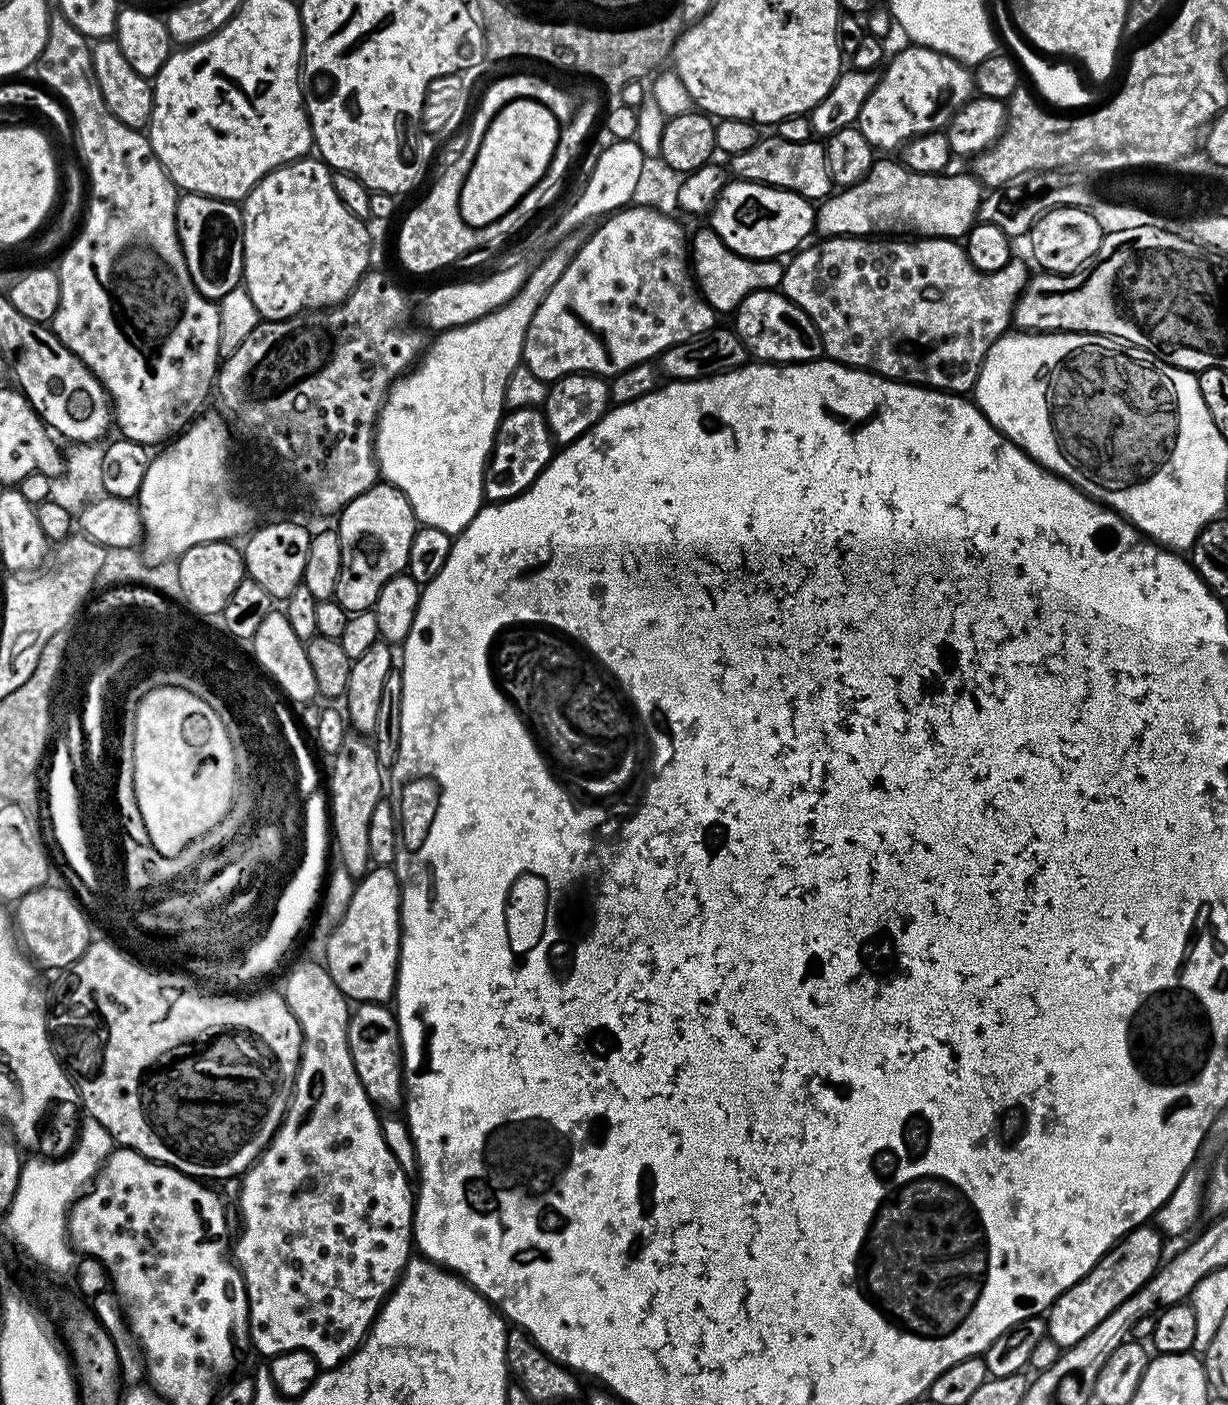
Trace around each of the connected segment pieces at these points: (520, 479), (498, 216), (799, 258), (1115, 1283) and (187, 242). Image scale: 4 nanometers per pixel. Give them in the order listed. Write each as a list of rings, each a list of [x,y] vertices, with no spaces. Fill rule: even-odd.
[[[520,406],[514,411],[517,412],[509,411],[501,419],[496,429],[496,443],[492,445],[492,455],[488,457],[488,466],[484,470],[484,494],[492,502],[512,500],[526,491],[539,478],[550,456],[550,433],[543,411],[536,406]]]
[[[531,98],[512,100],[505,104],[504,109],[493,118],[484,132],[484,137],[480,139],[472,164],[467,165],[466,182],[462,186],[460,195],[460,213],[466,223],[472,228],[487,228],[508,215],[516,207],[517,202],[534,186],[534,182],[542,178],[556,149],[556,139],[561,134],[561,125],[544,104],[539,104]]]
[[[833,236],[821,239],[818,246],[807,248],[797,251],[787,261],[782,292],[815,322],[816,328],[820,332],[823,355],[829,360],[835,360],[838,364],[847,364],[854,368],[867,370],[873,374],[889,376],[898,382],[912,381],[917,385],[927,386],[932,390],[943,390],[953,394],[971,393],[975,389],[977,378],[980,376],[980,366],[984,363],[985,354],[999,336],[1005,335],[1009,331],[1010,325],[1008,323],[1012,320],[1012,311],[1015,310],[1016,303],[1021,299],[1018,294],[1018,288],[1014,288],[1012,292],[1008,290],[1008,280],[1010,278],[1004,278],[1004,276],[1008,276],[1008,271],[1005,268],[997,272],[979,272],[969,260],[962,260],[962,254],[966,251],[965,245],[957,242],[956,245],[950,248],[950,238]],[[822,250],[828,250],[828,258],[822,255]]]
[[[1155,1226],[1132,1228],[1124,1235],[1123,1240],[1108,1249],[1089,1272],[1074,1286],[1067,1288],[1061,1296],[1052,1303],[1046,1313],[1048,1325],[1047,1339],[1053,1340],[1061,1350],[1074,1346],[1086,1338],[1130,1294],[1134,1294],[1159,1271],[1162,1265],[1165,1237]]]
[[[184,192],[176,202],[176,233],[194,286],[213,302],[241,287],[244,274],[242,212],[233,201]]]

